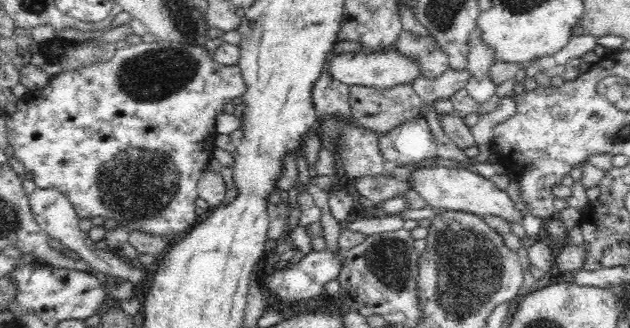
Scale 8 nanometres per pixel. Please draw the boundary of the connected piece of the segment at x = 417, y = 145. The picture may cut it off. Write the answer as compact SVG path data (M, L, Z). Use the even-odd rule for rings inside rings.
M424 117L411 118L379 137L379 149L388 167L416 164L437 156L437 144Z

